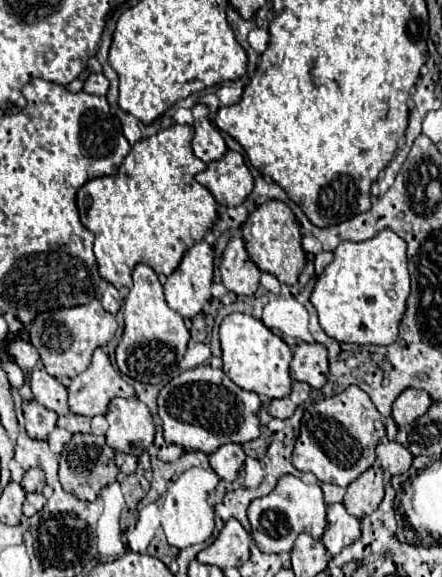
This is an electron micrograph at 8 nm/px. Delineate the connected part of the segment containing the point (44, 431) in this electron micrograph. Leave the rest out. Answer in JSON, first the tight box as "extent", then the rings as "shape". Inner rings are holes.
{"extent":[23,400,57,440],"shape":[[[35,400],[23,402],[23,416],[25,416],[27,434],[31,438],[39,438],[39,440],[45,440],[57,422],[57,414],[39,406]]]}

